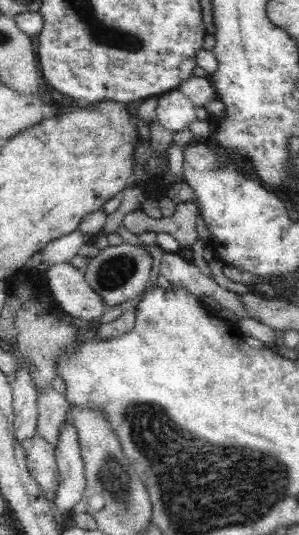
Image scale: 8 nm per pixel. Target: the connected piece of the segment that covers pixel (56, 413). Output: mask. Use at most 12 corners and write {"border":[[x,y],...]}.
{"border":[[37,391],[36,433],[54,449],[69,413],[65,395]]}

